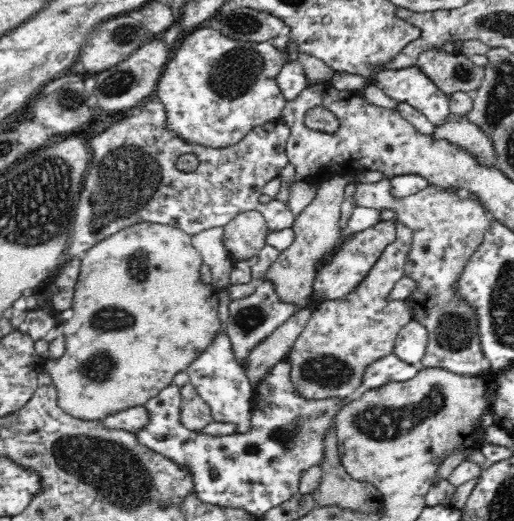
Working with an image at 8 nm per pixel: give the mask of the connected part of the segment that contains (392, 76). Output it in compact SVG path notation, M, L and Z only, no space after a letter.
M417 66L379 74L375 85L393 101L409 104L425 115L436 127L450 115L445 93Z

